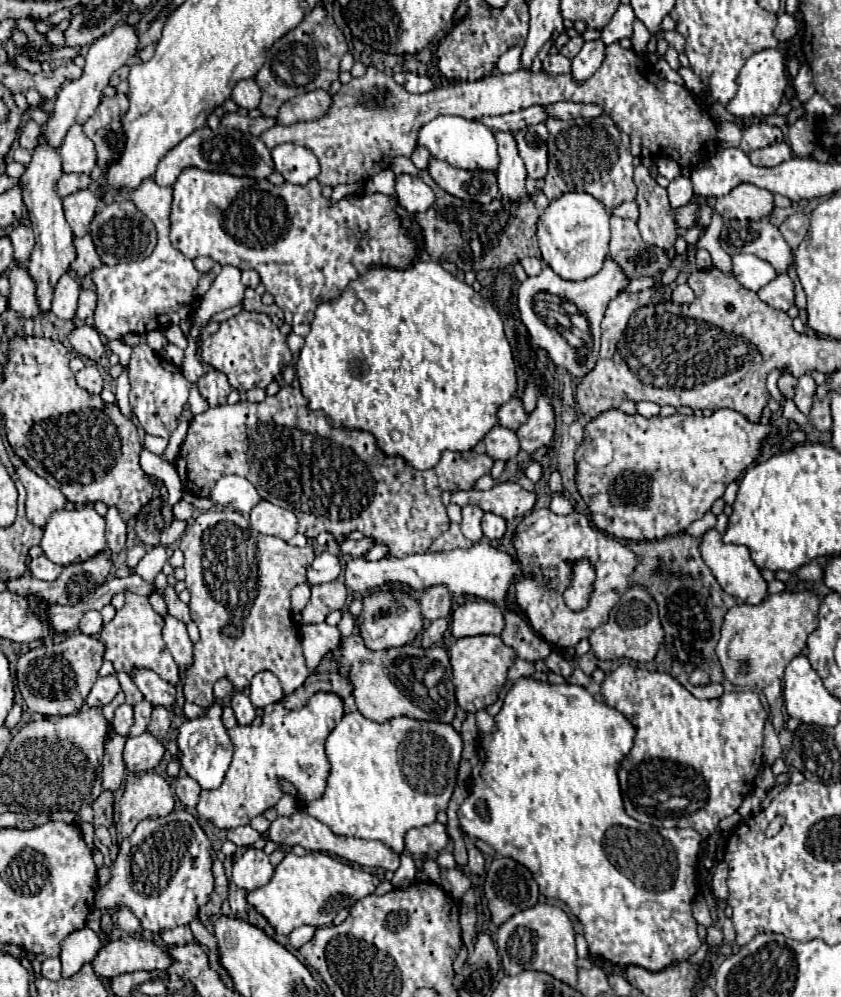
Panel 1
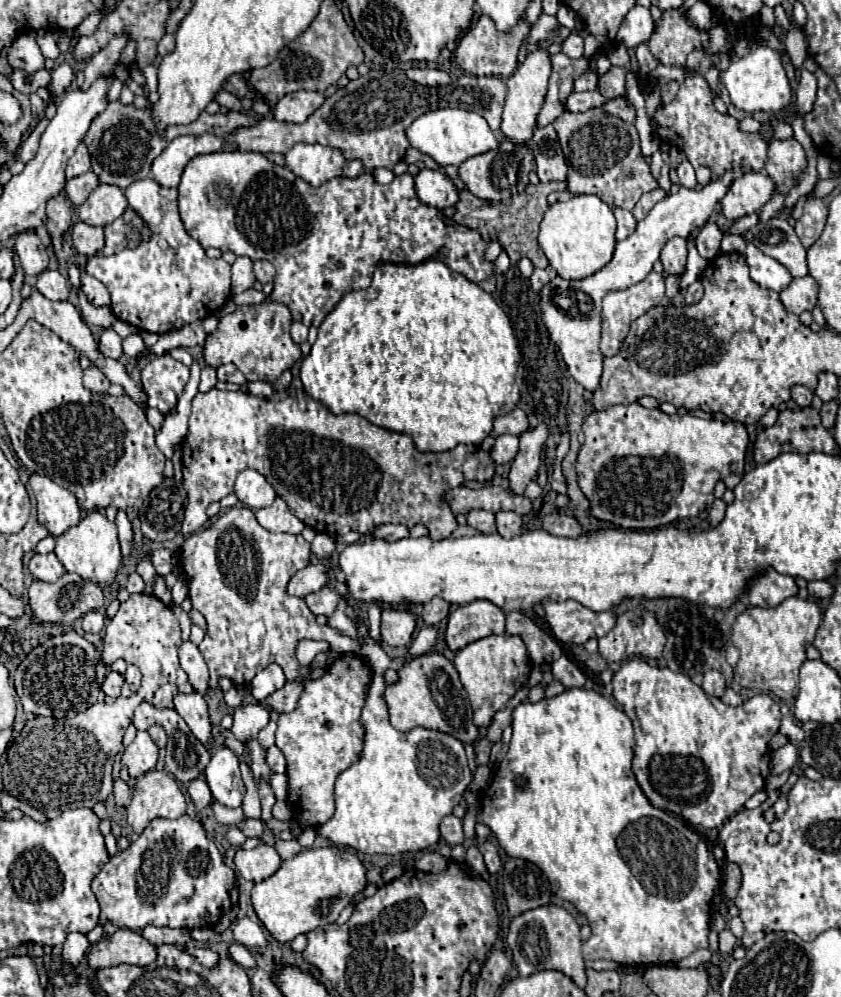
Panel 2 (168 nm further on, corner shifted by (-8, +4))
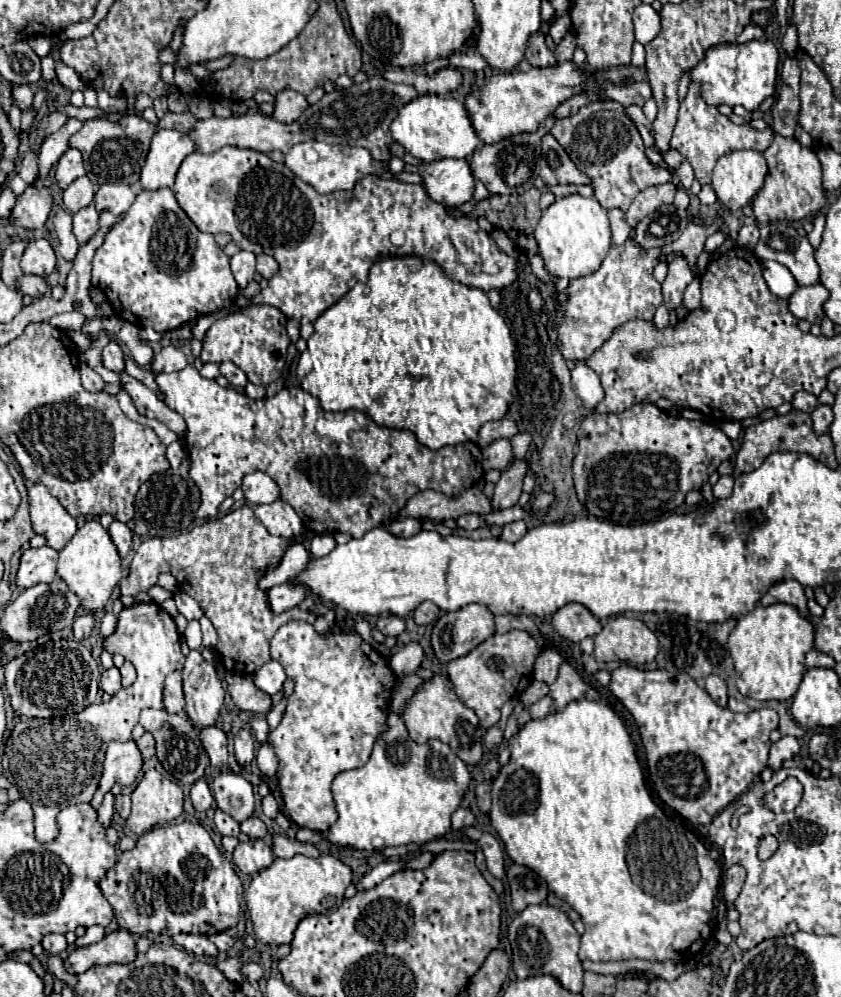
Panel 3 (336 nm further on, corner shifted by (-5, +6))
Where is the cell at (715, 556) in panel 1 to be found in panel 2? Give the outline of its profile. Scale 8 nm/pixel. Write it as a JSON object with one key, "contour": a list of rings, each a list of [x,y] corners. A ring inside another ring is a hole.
{"contour":[[[772,567],[764,575],[752,579],[748,585],[748,599],[756,607],[778,607],[778,603],[792,595],[798,595],[794,577],[780,575]]]}

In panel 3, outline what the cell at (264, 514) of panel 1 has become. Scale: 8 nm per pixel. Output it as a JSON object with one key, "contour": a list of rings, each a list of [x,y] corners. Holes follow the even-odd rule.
{"contour":[[[277,499],[269,505],[257,505],[255,515],[267,527],[267,531],[271,535],[299,537],[303,531],[303,523],[301,523],[299,515],[291,509],[291,505],[287,505],[281,499]]]}

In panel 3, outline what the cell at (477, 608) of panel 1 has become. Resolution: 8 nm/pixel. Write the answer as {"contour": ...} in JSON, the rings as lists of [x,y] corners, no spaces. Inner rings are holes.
{"contour":[[[469,603],[457,611],[451,613],[443,613],[439,617],[439,621],[433,627],[433,635],[431,635],[431,643],[433,643],[433,651],[437,655],[439,661],[449,663],[455,657],[467,655],[475,645],[483,643],[487,637],[491,637],[495,633],[495,623],[493,623],[493,613],[479,603]]]}

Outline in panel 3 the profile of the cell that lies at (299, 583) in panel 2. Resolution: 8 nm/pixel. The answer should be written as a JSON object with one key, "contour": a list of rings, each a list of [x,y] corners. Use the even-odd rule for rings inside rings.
{"contour":[[[281,583],[267,591],[269,605],[271,605],[271,609],[275,609],[275,613],[283,613],[291,607],[297,607],[305,597],[307,597],[307,591],[299,583],[295,583],[295,585]]]}

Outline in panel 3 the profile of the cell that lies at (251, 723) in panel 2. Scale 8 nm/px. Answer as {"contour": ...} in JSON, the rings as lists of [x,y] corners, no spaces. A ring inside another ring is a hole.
{"contour":[[[241,727],[233,735],[233,751],[235,751],[235,759],[239,761],[241,767],[245,767],[253,761],[253,757],[255,757],[255,739],[253,739],[249,727]]]}

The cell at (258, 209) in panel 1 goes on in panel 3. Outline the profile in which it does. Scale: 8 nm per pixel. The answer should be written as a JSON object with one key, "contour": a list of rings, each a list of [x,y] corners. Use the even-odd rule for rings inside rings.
{"contour":[[[223,147],[223,149],[219,149],[219,151],[215,151],[215,153],[209,153],[209,155],[199,153],[199,151],[193,151],[191,155],[187,155],[185,161],[181,163],[179,171],[177,171],[177,181],[175,181],[173,193],[175,193],[175,199],[177,199],[179,207],[187,213],[187,217],[195,223],[195,227],[197,227],[199,231],[203,231],[203,233],[211,233],[211,235],[217,235],[217,233],[229,233],[231,239],[233,239],[233,243],[235,243],[239,249],[243,249],[243,251],[251,251],[251,253],[255,253],[255,255],[259,255],[259,253],[267,253],[267,255],[275,257],[277,263],[279,263],[279,271],[275,273],[273,281],[269,281],[269,285],[267,285],[259,295],[251,297],[251,299],[247,301],[245,307],[237,307],[237,305],[233,305],[233,307],[228,310],[201,315],[201,317],[197,319],[193,328],[193,339],[202,340],[207,329],[209,329],[215,321],[224,318],[230,313],[235,313],[235,311],[239,311],[239,309],[249,309],[249,307],[253,307],[253,305],[273,305],[273,307],[277,307],[279,311],[283,311],[289,319],[297,319],[301,325],[305,325],[305,323],[313,323],[323,311],[327,311],[331,305],[335,305],[335,303],[337,303],[337,301],[339,301],[339,299],[341,299],[341,297],[343,297],[343,295],[345,295],[355,283],[365,283],[367,277],[369,277],[369,267],[371,267],[377,259],[381,259],[381,257],[391,257],[391,255],[417,255],[417,257],[431,259],[431,261],[439,263],[439,265],[443,267],[443,271],[445,271],[445,275],[451,277],[453,281],[457,281],[457,283],[461,283],[461,285],[469,285],[469,287],[481,289],[481,291],[503,289],[503,287],[509,287],[509,285],[517,279],[517,265],[515,265],[515,259],[511,259],[511,257],[505,255],[505,253],[499,253],[499,249],[497,249],[493,237],[487,235],[487,233],[477,225],[475,219],[465,217],[465,215],[459,217],[459,219],[453,219],[451,215],[447,215],[445,205],[439,205],[439,203],[431,201],[431,199],[427,197],[427,191],[425,191],[421,185],[415,185],[415,183],[399,183],[399,181],[395,181],[395,179],[379,179],[377,175],[367,175],[367,177],[363,177],[361,181],[357,181],[355,187],[349,189],[349,191],[333,191],[333,193],[329,193],[329,195],[319,195],[311,185],[303,183],[303,181],[301,181],[295,173],[291,173],[283,163],[275,163],[275,161],[271,161],[265,153],[259,153],[259,151],[253,151],[253,149]],[[393,231],[403,231],[403,233],[405,233],[405,245],[403,245],[403,247],[395,247],[395,245],[391,245],[389,235],[391,235]]]}

